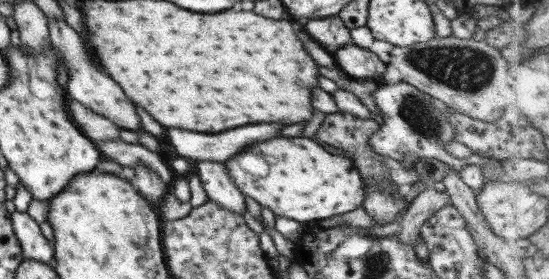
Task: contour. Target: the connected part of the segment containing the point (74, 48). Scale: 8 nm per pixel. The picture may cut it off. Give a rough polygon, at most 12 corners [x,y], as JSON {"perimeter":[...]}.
{"perimeter":[[47,19],[49,40],[67,69],[67,96],[140,130],[134,106],[90,60],[80,36]]}

